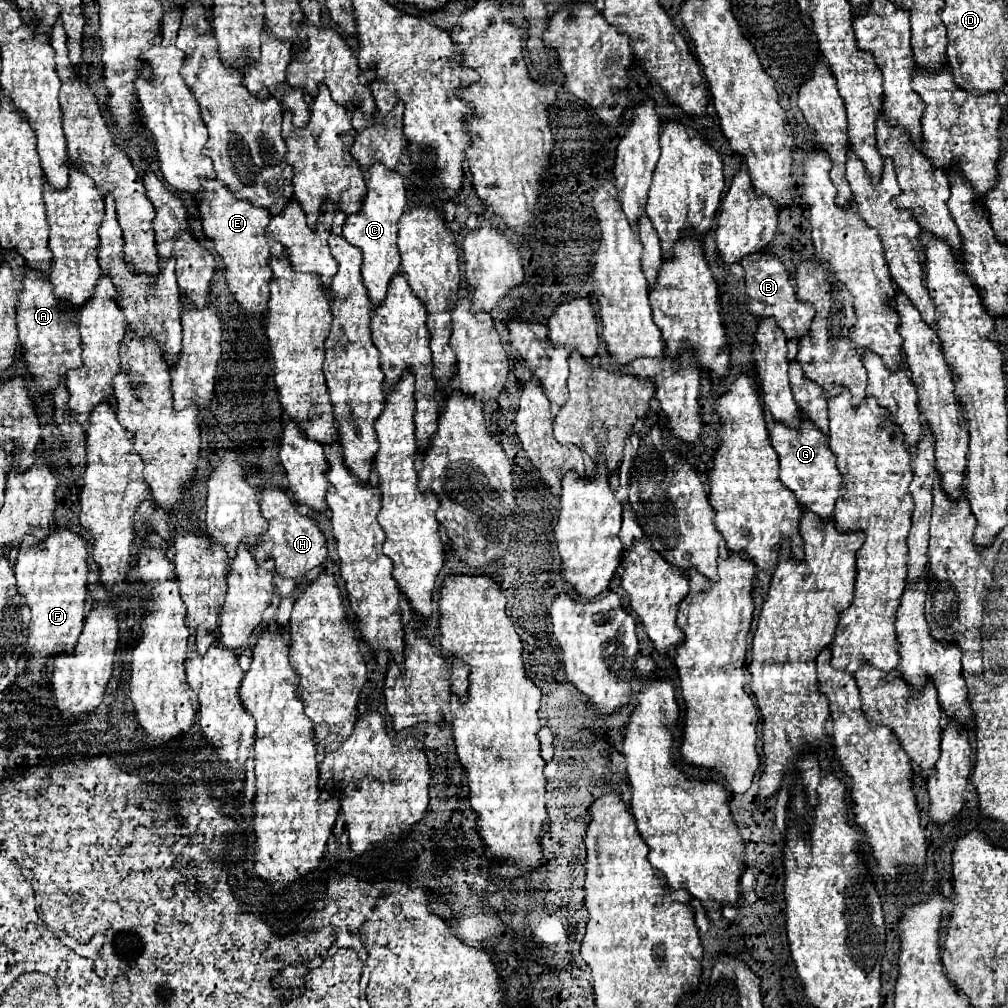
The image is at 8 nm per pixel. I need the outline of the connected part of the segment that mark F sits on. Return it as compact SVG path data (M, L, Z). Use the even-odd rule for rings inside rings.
M56 526L52 528L52 532L48 532L48 536L44 540L40 540L40 544L36 544L34 536L24 536L22 544L20 544L20 554L16 560L16 586L18 592L24 596L20 604L30 606L32 610L32 620L28 624L28 646L26 646L26 656L28 656L28 670L32 672L32 680L34 684L40 678L40 672L46 670L46 658L52 654L60 654L60 652L72 652L72 648L76 646L76 640L82 632L84 626L84 608L86 608L86 594L88 594L88 540L82 534L72 532L66 526Z

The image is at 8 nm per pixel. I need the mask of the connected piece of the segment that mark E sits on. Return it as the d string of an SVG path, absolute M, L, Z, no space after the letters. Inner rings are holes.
M200 178L200 184L204 190L200 192L198 208L204 234L218 242L214 248L224 260L224 276L228 280L228 288L234 292L236 302L242 304L248 314L262 316L268 304L268 282L272 278L268 258L284 254L284 246L274 242L272 236L268 236L266 232L270 212L266 208L248 204L248 200L234 198L232 192L228 192L228 188L224 188L218 178Z

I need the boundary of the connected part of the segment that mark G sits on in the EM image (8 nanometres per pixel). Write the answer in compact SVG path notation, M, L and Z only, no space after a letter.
M800 410L798 426L792 428L790 424L786 426L784 422L776 420L770 430L770 440L780 458L780 480L784 482L784 486L796 494L802 506L810 508L820 518L832 516L834 504L840 496L842 476L836 468L834 452L828 448L828 436L820 428L816 428L814 422Z

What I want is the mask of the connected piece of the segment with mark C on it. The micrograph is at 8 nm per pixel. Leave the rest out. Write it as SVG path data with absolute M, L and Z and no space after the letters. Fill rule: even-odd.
M374 162L368 168L366 186L368 186L368 190L366 190L364 200L360 202L360 212L346 216L346 222L342 226L342 236L350 244L358 246L364 254L362 278L364 278L364 286L368 288L370 302L372 302L372 306L376 306L384 300L390 278L402 268L400 252L396 248L396 236L398 236L396 222L406 208L406 188L404 188L402 174L384 168L384 164L380 164L380 162Z

